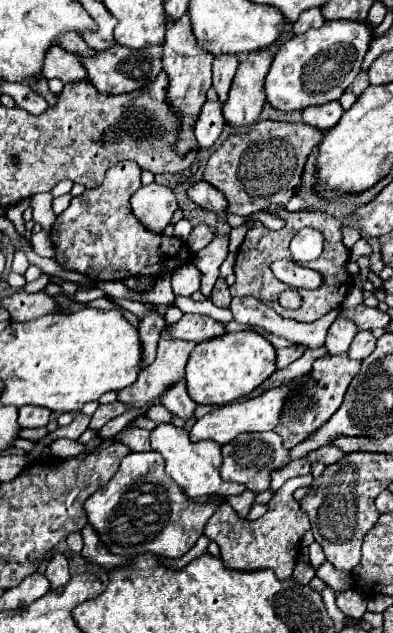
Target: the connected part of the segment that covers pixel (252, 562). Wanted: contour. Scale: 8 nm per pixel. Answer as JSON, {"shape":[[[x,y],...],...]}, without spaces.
{"shape":[[[312,474],[288,480],[270,500],[268,512],[258,520],[240,518],[228,502],[220,504],[220,508],[208,520],[204,534],[220,546],[220,558],[224,560],[224,564],[228,568],[234,568],[234,570],[272,568],[280,580],[292,578],[292,572],[294,572],[294,566],[298,560],[300,540],[310,530],[310,520],[300,510],[300,504],[294,498],[294,492],[298,488],[310,484],[310,480],[312,480]]]}

